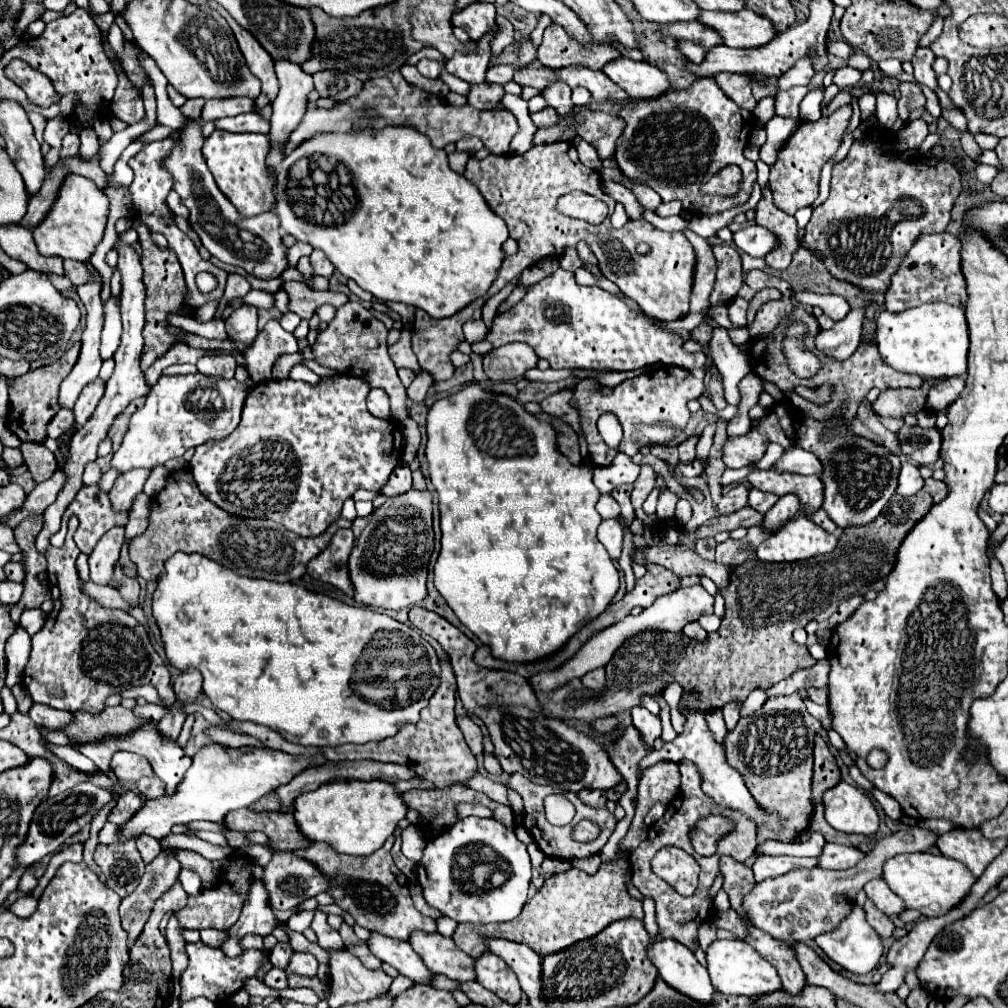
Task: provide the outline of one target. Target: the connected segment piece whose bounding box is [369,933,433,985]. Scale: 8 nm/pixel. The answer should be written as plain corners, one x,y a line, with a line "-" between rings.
371,933
369,949
379,961
393,965
401,975
409,977
413,983
421,983
421,985
431,983
433,973
425,967
425,963
409,943
397,941
379,933

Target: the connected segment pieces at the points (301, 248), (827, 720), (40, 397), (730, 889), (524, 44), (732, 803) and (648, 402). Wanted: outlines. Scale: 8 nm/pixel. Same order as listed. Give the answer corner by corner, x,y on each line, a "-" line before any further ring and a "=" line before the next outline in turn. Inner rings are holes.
297,241
291,249
289,249
289,263
291,265
295,265
297,261
299,261
299,257
303,257
303,255
309,255
313,251
313,247
309,247
309,245
305,245
305,243
301,243
301,241
=
807,699
805,705
807,705
807,711
829,731
831,729
831,711
829,711
829,705
817,705
811,699
=
75,343
61,359
51,361
51,363
35,369
35,371
29,371
23,377
13,379
13,385
9,387
11,409
8,426
23,443
27,443
27,441
31,441
31,443
43,443
47,439
49,419
53,419
53,415
61,409
61,405
57,403
59,385
69,375
69,371
73,369
73,365
77,363
79,349
81,349
81,343
=
731,857
721,859
721,873
725,875
723,889
729,893
731,907
749,923
745,911
743,911
743,899
753,889
753,871
751,867
745,867
739,861
733,861
=
527,37
521,41
521,51
519,51
519,57
521,57
521,63
529,65
529,61
535,57
535,47
533,47
533,41
=
697,693
683,695
681,701
683,701
683,705
685,705
685,717
687,717
683,735
679,735
675,741
663,745
663,749
654,750
651,754
641,760
638,765
638,778
641,778
642,773
646,768
655,765
657,761
659,761
659,763
661,763
661,761
679,763
683,761
683,759
689,759
689,761
693,761
693,763
699,767
699,771
701,771
701,775
703,775
703,785
701,785
701,787
703,787
703,791
705,791
715,803
721,803
721,805
727,805
727,807
731,807
731,809
743,811
749,819
755,821
757,827
761,827
761,825
771,825
775,831
779,831
779,829
781,829
779,817
777,817
775,813
769,815
769,813
765,813
763,809
757,807
757,803
753,801
753,797
749,795
749,791
747,791
747,787
745,787
745,783
743,783
741,773
737,773
737,771
725,761
723,747
721,747
719,743
713,741
713,735
711,735
711,731
707,729
705,711
693,711
693,709
691,709
691,707
697,703
=
708,362
703,367
691,371
675,366
661,366
647,375
641,375
637,379
629,379
613,389
611,395
605,395
599,391
599,383
591,379
583,379
577,383
573,405
577,405
577,411
581,413
581,431
587,441
587,449
591,455
593,465
607,465
613,461
617,453
625,453
633,457
641,445
653,445
653,443
667,443
671,441
681,429
685,429
689,421
689,399
697,399
697,395
703,393
703,377
705,377
-
603,413
613,413
621,427
623,427
623,439
617,449
607,447
601,435
597,433
597,419

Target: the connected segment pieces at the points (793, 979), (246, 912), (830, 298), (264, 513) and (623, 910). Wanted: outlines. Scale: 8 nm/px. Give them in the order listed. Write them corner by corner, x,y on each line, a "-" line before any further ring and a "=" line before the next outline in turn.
749,923
749,935
745,935
745,941
751,947
755,947
777,969
783,989
787,993
791,995
801,993
801,989
805,987
805,975
793,951
795,943
781,943
771,935
765,935
765,931
753,927
753,923
=
259,879
253,881
251,891
249,891
249,899
241,911
241,917
237,919
237,923
227,929
227,941
223,941
221,949
225,955
229,957
237,957
241,955
241,949
237,949
239,941
249,935
269,935
275,927
279,925
279,921
273,915
273,909
267,903
267,891
263,887
263,883
=
794,292
795,297
803,298
803,304
819,306
825,315
829,315
833,321
841,321
849,313
849,303
836,294
817,294
813,292
=
339,375
339,377
323,379
315,387
307,385
307,383
293,381
293,379
285,379
285,381
273,381
271,379
271,381
255,385
251,395
245,401
243,417
241,417
241,423
237,425
237,429
223,441
209,441
209,443
195,449
195,455
189,463
189,469
191,469
191,473
197,481
199,491
211,503
215,503
217,507
221,507
223,511
227,511
231,515
251,517
251,519
271,519
271,521
281,523
283,527
287,527
289,531
293,531
301,537
317,537
317,535
325,533
327,527
341,517
341,507
343,507
345,499
349,499
357,489
367,489
367,491
375,491
375,493
381,491
381,487
387,483
389,475
393,473
393,469
395,469
395,465
399,463
399,457
401,457
403,437
401,437
401,431
399,431
399,425
395,421
383,421
383,419
373,417
367,411
367,405
365,405
367,393
369,393
369,385
363,379
357,379
357,377
351,377
351,375
=
611,861
603,863
595,875
587,875
581,869
571,867
565,873
551,875
543,887
525,903
523,913
509,921
509,923
489,923
489,925
471,925
463,923
457,927
453,941
459,949
463,949
473,959
479,959
485,951
485,939
499,937
509,939
517,943
529,945
537,955
551,955
557,951
565,951
565,947
571,947
577,941
591,939
599,931
603,931
609,923
625,919
625,917
639,917
643,919
643,907
637,899
627,892
627,875
630,864
627,861

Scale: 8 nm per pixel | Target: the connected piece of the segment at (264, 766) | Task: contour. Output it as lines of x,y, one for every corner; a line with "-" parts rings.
207,743
193,757
193,765
185,773
183,781
177,785
177,791
167,797
145,801
137,811
137,815
133,815
133,819
119,825
121,835
117,841
123,843
125,839
137,839
139,835
163,839
165,835
171,833
173,825
183,825
191,821
211,821
225,827
225,815
229,811
255,803
269,791
291,781
307,765
323,765
323,763
325,763
323,755
295,757
273,749
251,749
251,747
233,749
219,743

